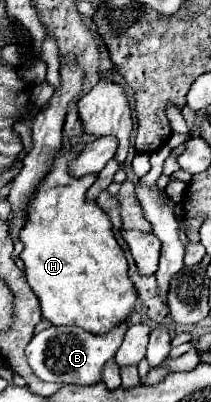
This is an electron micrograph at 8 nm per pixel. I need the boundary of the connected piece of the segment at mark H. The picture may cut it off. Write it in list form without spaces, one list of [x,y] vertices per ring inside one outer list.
[[[62,149],[40,183],[36,203],[28,211],[28,223],[20,231],[24,243],[20,259],[24,261],[26,281],[40,299],[42,319],[104,335],[130,319],[138,293],[128,277],[128,263],[114,239],[110,219],[96,201],[86,201],[86,191],[96,177],[76,179],[68,173],[66,163],[74,157],[74,151]]]

